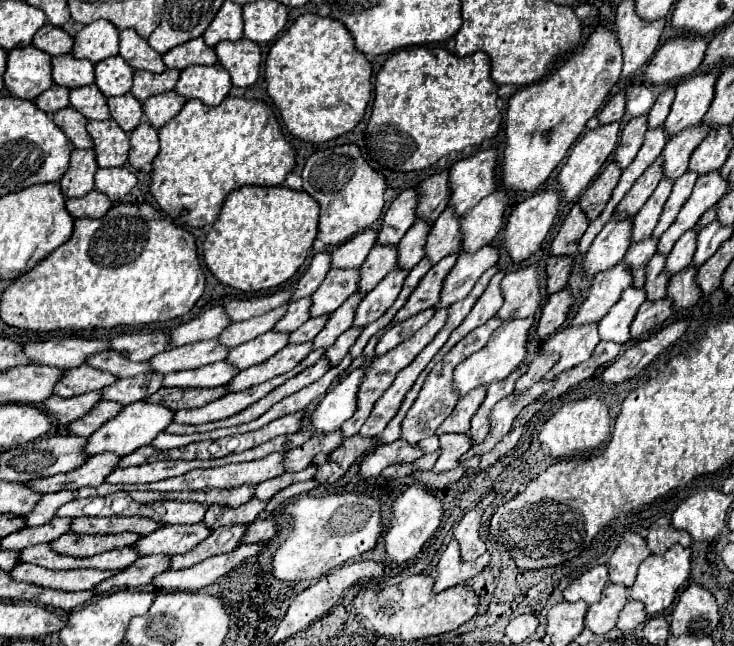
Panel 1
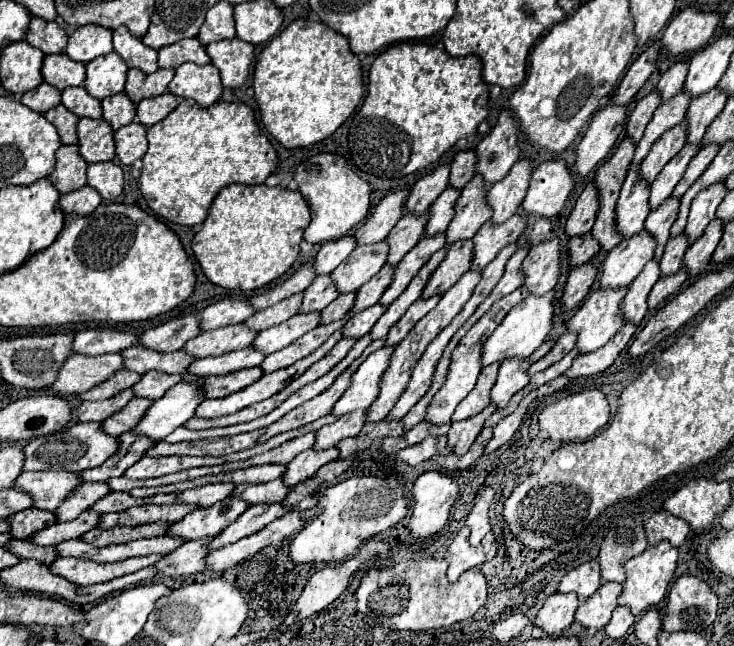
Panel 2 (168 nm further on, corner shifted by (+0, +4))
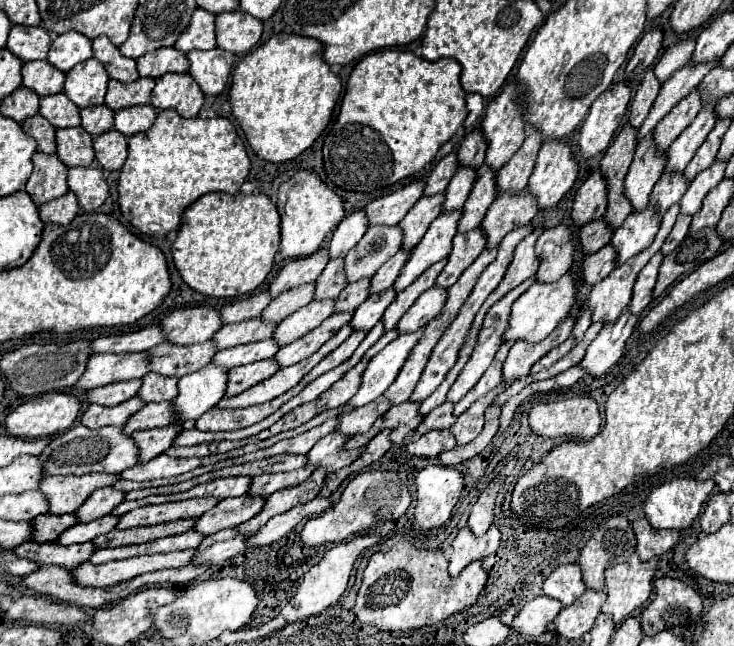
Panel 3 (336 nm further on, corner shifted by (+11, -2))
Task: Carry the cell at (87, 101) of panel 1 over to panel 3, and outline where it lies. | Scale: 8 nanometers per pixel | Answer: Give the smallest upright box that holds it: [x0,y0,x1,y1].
[39,92,81,128]

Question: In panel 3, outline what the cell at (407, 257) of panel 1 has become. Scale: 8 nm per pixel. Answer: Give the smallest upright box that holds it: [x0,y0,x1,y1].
[443,166,475,210]

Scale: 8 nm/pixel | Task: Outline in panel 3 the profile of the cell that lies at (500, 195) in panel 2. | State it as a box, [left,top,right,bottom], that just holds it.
[497,128,543,192]

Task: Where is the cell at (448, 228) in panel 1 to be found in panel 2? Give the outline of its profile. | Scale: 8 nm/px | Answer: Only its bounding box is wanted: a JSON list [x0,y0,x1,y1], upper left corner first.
[444,176,492,244]

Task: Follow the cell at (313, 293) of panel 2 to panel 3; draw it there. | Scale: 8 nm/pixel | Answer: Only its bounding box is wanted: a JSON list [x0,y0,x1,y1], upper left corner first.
[315,258,349,300]

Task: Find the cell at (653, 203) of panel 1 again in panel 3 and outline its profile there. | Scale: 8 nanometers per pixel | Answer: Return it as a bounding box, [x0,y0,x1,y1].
[667,106,717,172]

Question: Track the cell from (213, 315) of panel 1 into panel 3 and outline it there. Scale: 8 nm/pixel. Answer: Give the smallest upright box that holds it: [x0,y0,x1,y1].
[221,290,273,324]

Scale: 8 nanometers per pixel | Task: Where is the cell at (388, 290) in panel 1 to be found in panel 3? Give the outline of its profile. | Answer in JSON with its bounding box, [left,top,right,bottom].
[395,210,461,292]

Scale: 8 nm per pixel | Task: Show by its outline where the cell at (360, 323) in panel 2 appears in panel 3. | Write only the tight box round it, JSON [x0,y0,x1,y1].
[351,288,395,330]

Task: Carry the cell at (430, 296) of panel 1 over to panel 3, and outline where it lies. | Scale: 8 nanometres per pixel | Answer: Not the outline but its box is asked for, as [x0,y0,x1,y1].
[435,226,487,288]

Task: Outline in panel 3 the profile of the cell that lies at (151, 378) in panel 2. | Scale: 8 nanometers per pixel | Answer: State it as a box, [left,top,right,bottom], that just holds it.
[139,372,177,402]

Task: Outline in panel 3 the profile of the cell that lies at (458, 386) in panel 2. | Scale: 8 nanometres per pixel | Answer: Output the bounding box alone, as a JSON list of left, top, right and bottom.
[447,278,533,402]

